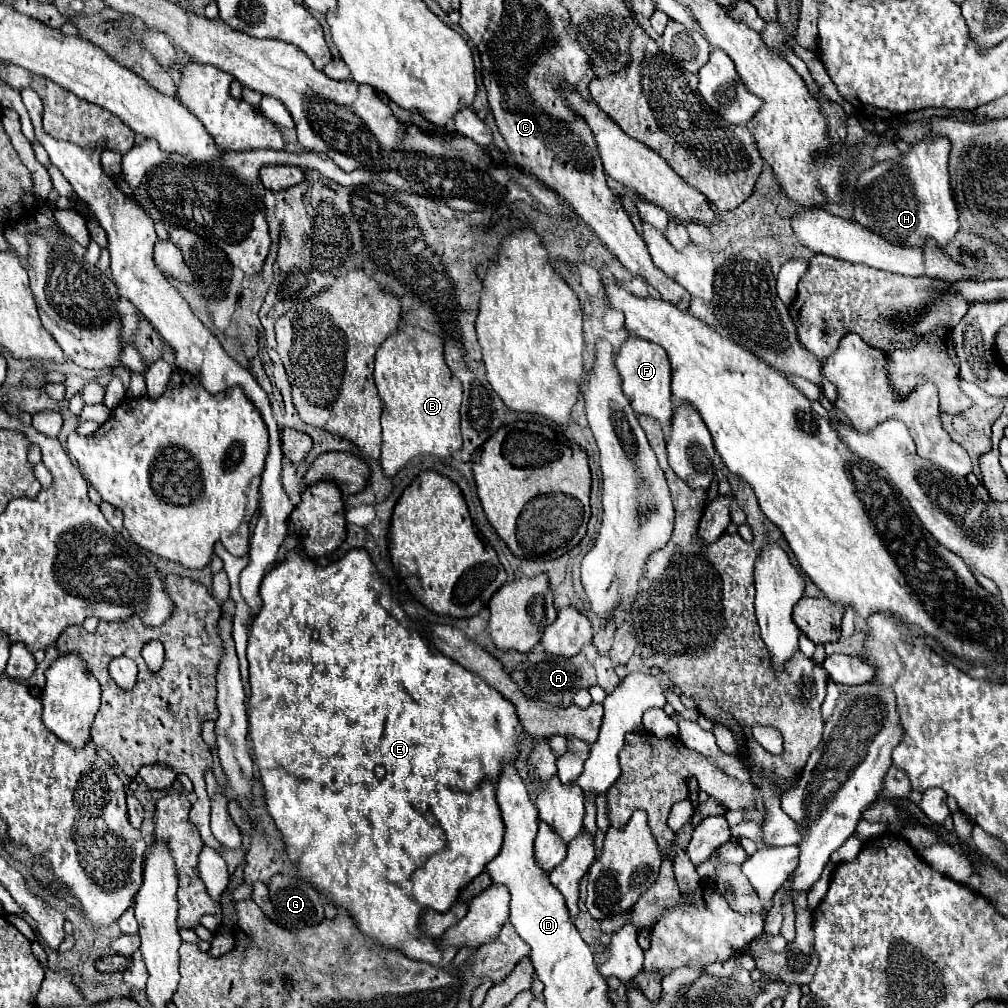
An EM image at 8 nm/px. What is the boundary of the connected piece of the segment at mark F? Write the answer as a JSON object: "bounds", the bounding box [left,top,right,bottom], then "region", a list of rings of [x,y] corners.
{"bounds":[615,338,673,432],"region":[[[627,338],[627,342],[621,346],[615,358],[615,366],[621,376],[623,394],[631,402],[635,416],[649,416],[661,422],[663,432],[669,432],[673,420],[673,402],[671,402],[671,366],[665,350],[641,338]]]}

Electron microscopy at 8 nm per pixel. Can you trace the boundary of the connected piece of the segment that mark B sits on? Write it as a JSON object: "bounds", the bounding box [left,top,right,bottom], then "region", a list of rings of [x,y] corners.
{"bounds":[373,326,463,476],"region":[[[403,326],[377,350],[373,376],[383,402],[381,466],[385,476],[395,476],[417,454],[449,458],[461,450],[459,406],[463,390],[443,360],[439,336],[417,326]]]}

